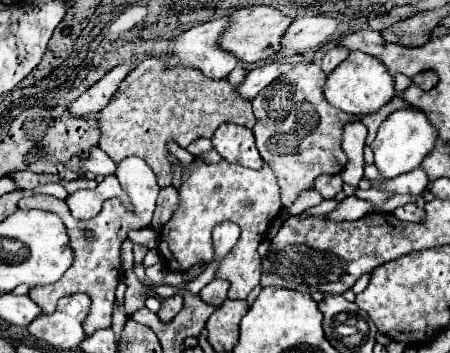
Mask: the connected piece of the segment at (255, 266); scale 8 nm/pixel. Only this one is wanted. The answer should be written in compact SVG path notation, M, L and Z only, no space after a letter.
M224 160L206 166L197 166L193 162L180 166L189 172L189 177L178 188L180 208L160 232L160 256L164 258L166 268L172 272L186 272L192 266L200 264L200 260L212 262L214 226L224 220L236 222L242 230L240 240L234 250L222 260L222 266L216 276L230 280L232 286L228 298L246 300L246 296L260 284L262 276L262 258L258 256L256 248L262 242L270 222L282 210L276 174L272 174L270 166L264 166L262 170L250 170Z

